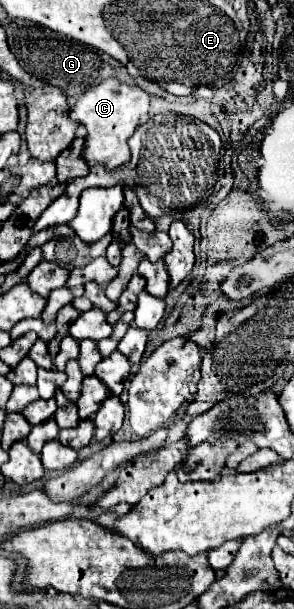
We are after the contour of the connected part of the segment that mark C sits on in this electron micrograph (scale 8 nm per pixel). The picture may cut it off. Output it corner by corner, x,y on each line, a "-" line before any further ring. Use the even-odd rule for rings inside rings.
107,78
97,86
91,86
83,96
71,104
71,118
79,120
87,130
87,142
83,158
89,164
105,164
107,170
115,170
131,160
127,140
133,136
141,116
149,112
149,94
139,88
125,84
117,78

